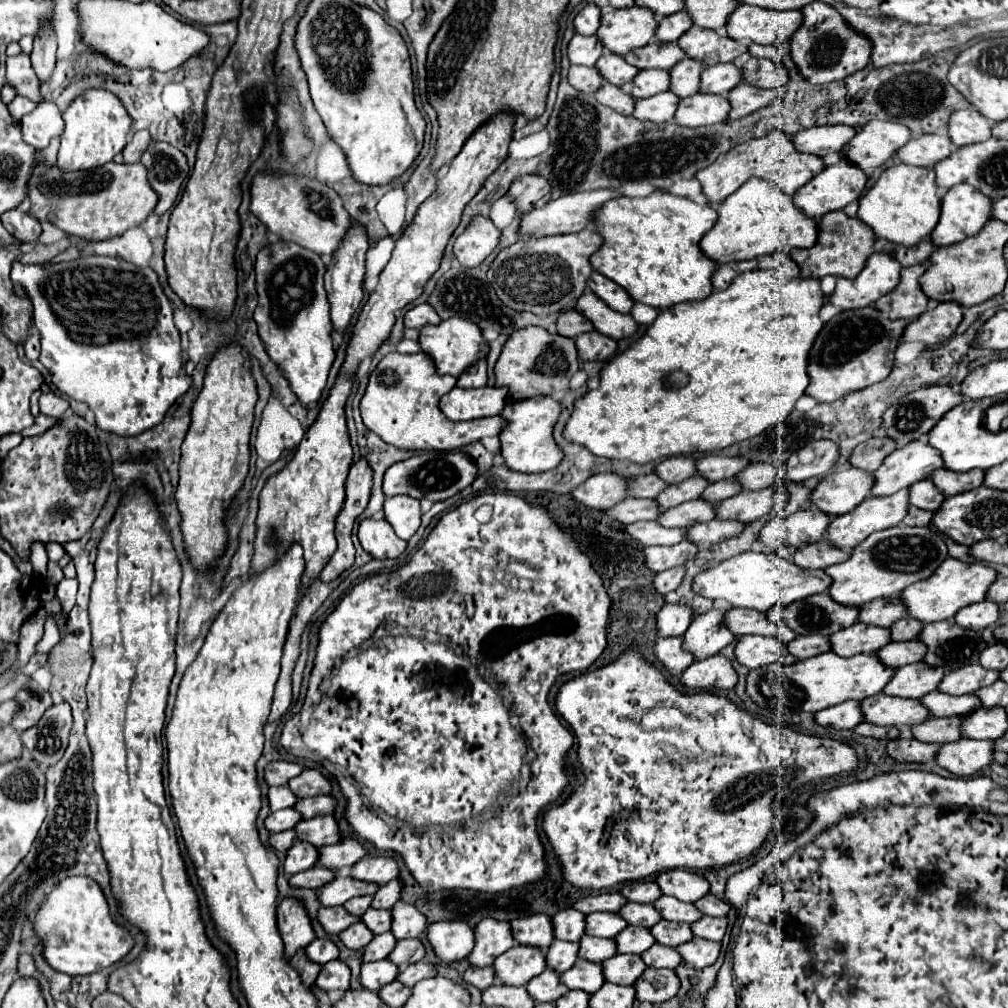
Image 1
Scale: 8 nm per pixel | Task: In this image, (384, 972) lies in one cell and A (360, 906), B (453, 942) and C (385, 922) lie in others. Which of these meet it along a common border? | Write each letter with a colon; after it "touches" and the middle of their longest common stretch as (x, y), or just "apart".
A: apart
B: apart
C: apart

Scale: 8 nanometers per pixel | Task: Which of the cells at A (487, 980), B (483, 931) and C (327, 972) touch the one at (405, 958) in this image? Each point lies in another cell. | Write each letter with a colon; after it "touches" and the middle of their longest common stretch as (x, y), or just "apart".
A: apart
B: apart
C: apart

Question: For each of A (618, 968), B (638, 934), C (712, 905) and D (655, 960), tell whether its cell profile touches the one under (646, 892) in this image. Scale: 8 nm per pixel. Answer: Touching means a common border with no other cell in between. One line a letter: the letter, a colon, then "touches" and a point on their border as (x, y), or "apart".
A: apart
B: apart
C: apart
D: apart

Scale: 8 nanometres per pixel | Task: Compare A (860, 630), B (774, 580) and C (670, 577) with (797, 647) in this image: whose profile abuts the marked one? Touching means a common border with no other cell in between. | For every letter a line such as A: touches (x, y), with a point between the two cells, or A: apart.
A: touches (830, 642)
B: apart
C: apart

